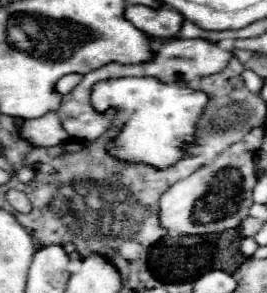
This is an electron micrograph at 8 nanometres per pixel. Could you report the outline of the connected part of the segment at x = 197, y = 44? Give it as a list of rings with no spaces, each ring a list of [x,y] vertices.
[[[175,38],[173,42],[161,44],[153,52],[153,60],[141,62],[141,64],[133,64],[131,66],[131,76],[155,76],[155,78],[159,78],[163,82],[171,82],[173,76],[177,72],[181,72],[181,74],[185,74],[185,80],[191,82],[193,78],[199,78],[199,76],[203,78],[203,76],[211,76],[211,74],[221,72],[229,64],[229,60],[231,60],[231,52],[217,48],[209,40],[201,40],[201,38],[181,40],[181,38]]]

